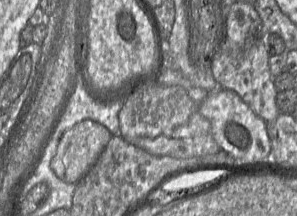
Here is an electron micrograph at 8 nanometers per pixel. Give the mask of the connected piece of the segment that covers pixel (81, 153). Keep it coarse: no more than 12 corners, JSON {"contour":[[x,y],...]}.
{"contour":[[86,119],[60,138],[50,167],[77,184],[112,138]]}

